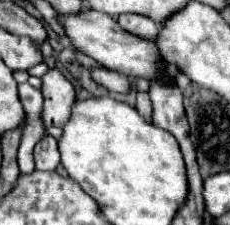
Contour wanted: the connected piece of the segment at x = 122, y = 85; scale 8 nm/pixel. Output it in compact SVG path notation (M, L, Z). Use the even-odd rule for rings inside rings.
M99 67L99 69L93 69L91 75L97 83L107 87L109 91L115 91L115 93L127 93L129 91L129 79L117 71L109 71L105 67Z

